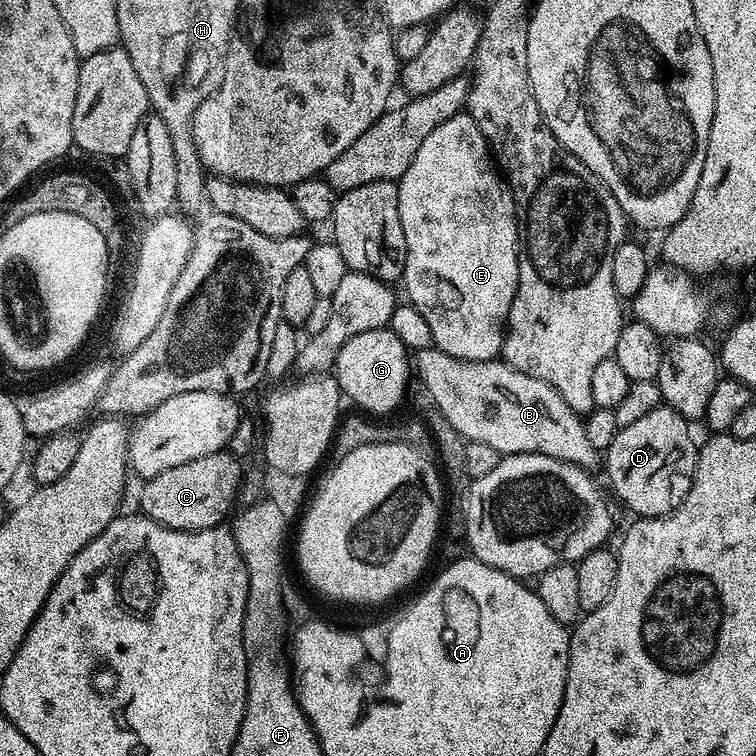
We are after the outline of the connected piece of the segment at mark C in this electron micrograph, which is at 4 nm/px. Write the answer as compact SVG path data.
M225 450L206 454L202 458L194 458L194 462L182 462L178 466L170 466L170 470L162 470L154 478L143 481L144 489L140 492L139 511L145 516L149 516L154 522L158 522L167 528L174 530L186 530L187 532L197 532L207 528L219 528L225 523L228 511L232 508L232 503L238 500L241 495L246 468L243 468L241 457L232 455Z

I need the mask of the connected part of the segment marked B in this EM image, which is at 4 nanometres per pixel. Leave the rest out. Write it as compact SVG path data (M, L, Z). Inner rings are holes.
M433 346L415 353L414 376L424 383L429 398L436 403L435 411L443 415L445 422L457 435L468 442L486 443L501 454L537 452L565 460L567 464L576 464L579 468L592 470L595 469L595 464L597 467L598 451L590 444L581 413L570 410L570 406L566 406L562 394L558 394L554 386L530 374L514 370L503 359L459 360Z

